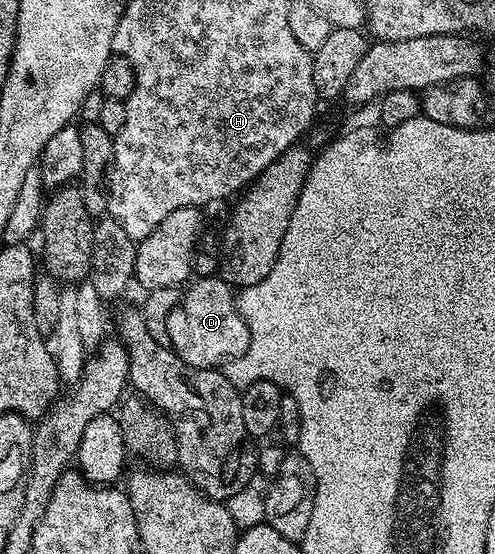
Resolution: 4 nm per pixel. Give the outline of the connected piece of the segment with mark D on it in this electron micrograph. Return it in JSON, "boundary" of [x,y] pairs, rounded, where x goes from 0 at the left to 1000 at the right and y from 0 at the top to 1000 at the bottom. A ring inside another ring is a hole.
{"boundary":[[[440,498],[396,502],[370,525],[362,552],[343,563],[343,578],[335,578],[335,596],[343,599],[347,634],[402,668],[436,664],[473,646],[487,646],[497,628],[505,628],[505,599],[497,578],[485,569],[479,532],[471,518]]]}

